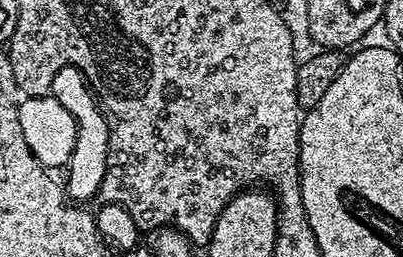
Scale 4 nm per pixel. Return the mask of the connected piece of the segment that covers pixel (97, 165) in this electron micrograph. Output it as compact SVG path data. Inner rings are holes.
M66 65L58 71L57 75L53 77L50 96L56 98L59 103L63 105L69 113L71 113L73 119L76 121L75 149L67 166L67 173L69 173L69 175L67 177L67 181L65 180L65 188L70 200L77 203L87 203L87 200L93 196L97 197L98 193L102 190L105 177L105 167L108 166L110 122L108 121L106 114L103 113L102 108L100 107L84 73L75 65Z

